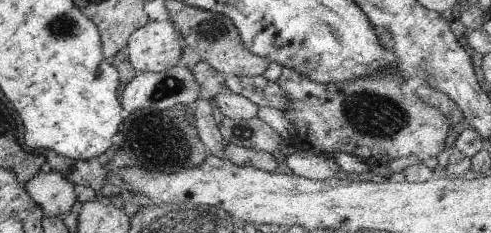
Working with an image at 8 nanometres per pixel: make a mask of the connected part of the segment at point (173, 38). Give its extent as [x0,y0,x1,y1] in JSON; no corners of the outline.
[128,21,182,73]

